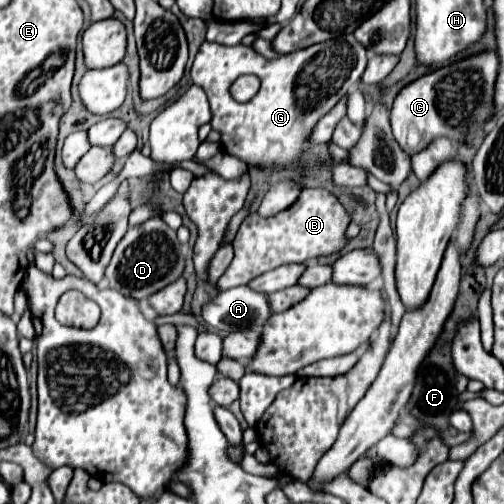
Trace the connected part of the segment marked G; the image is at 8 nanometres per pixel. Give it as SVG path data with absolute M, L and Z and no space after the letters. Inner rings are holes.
M343 33L339 39L331 39L327 43L315 43L307 49L299 49L299 51L281 55L277 59L265 59L245 45L227 47L227 45L205 41L191 67L191 79L209 97L211 113L213 113L211 127L221 131L223 151L239 157L247 165L273 163L279 167L279 165L295 165L299 161L303 145L307 143L307 137L315 127L315 123L347 95L349 87L361 79L365 67L367 67L367 49L353 37L353 33ZM247 73L253 73L261 79L261 91L251 101L237 103L231 97L229 87L237 77Z

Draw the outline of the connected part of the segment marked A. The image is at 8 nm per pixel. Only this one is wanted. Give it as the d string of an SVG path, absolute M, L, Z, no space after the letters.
M247 285L233 287L233 289L227 289L227 291L219 291L215 299L211 299L209 303L205 303L201 307L203 323L209 329L217 329L217 331L225 331L225 333L253 331L253 327L263 327L265 321L269 319L269 315L271 315L271 311L269 311L265 295L257 293L257 291L251 291Z

